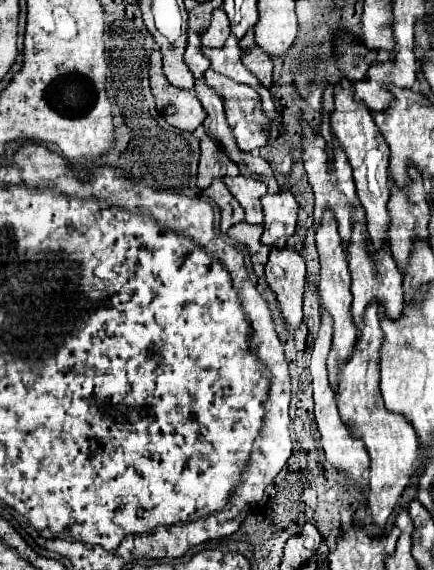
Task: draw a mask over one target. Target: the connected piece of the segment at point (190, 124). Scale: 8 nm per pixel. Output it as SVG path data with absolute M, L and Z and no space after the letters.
M152 51L150 55L150 89L156 101L156 109L168 125L194 133L204 123L206 111L194 97L194 91L172 87L164 77L160 51Z

